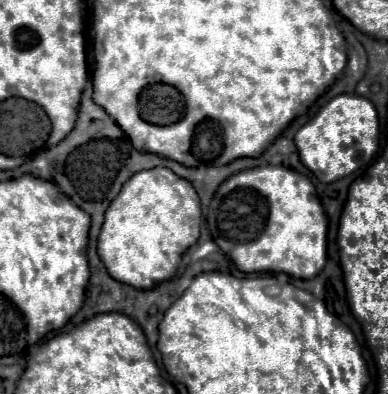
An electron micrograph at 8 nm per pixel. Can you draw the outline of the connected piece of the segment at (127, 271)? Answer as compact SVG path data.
M160 166L136 172L108 206L98 254L114 280L134 288L154 288L176 274L182 254L200 236L200 220L200 198L188 180Z

